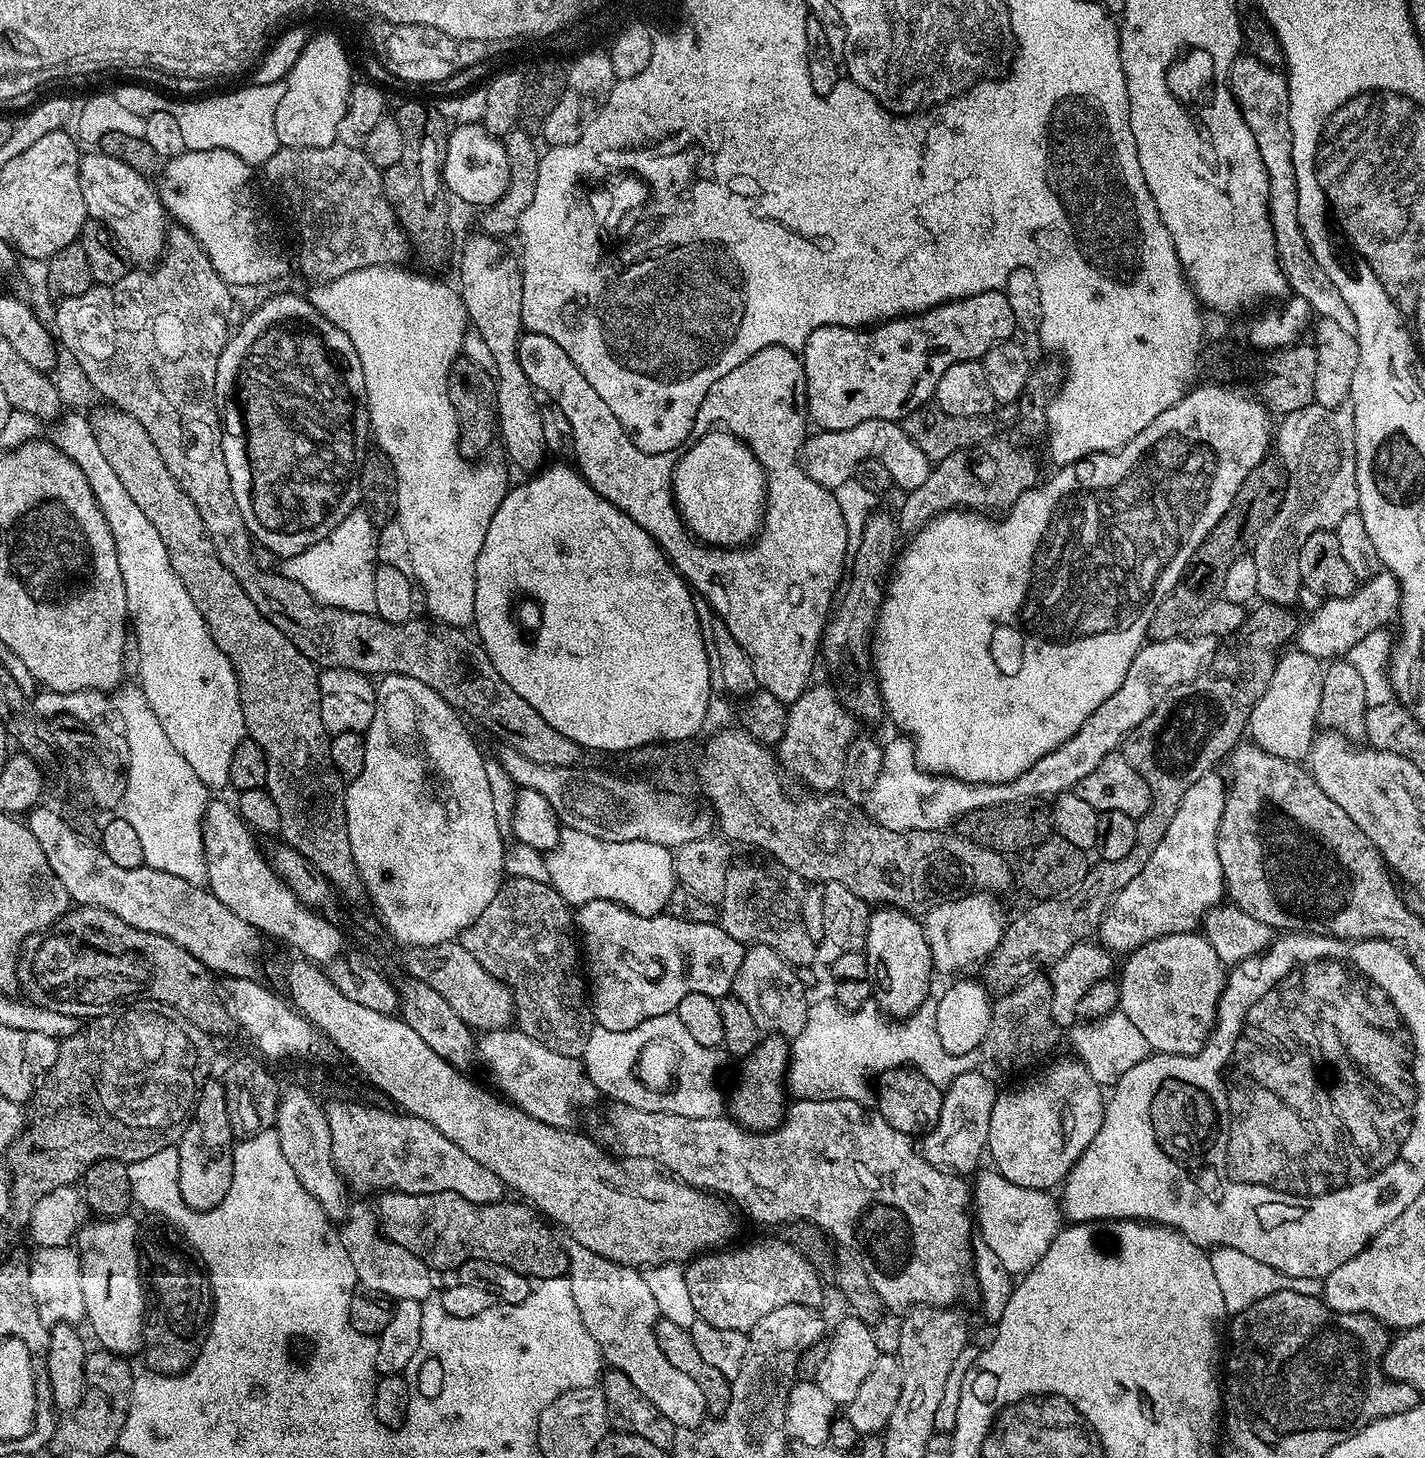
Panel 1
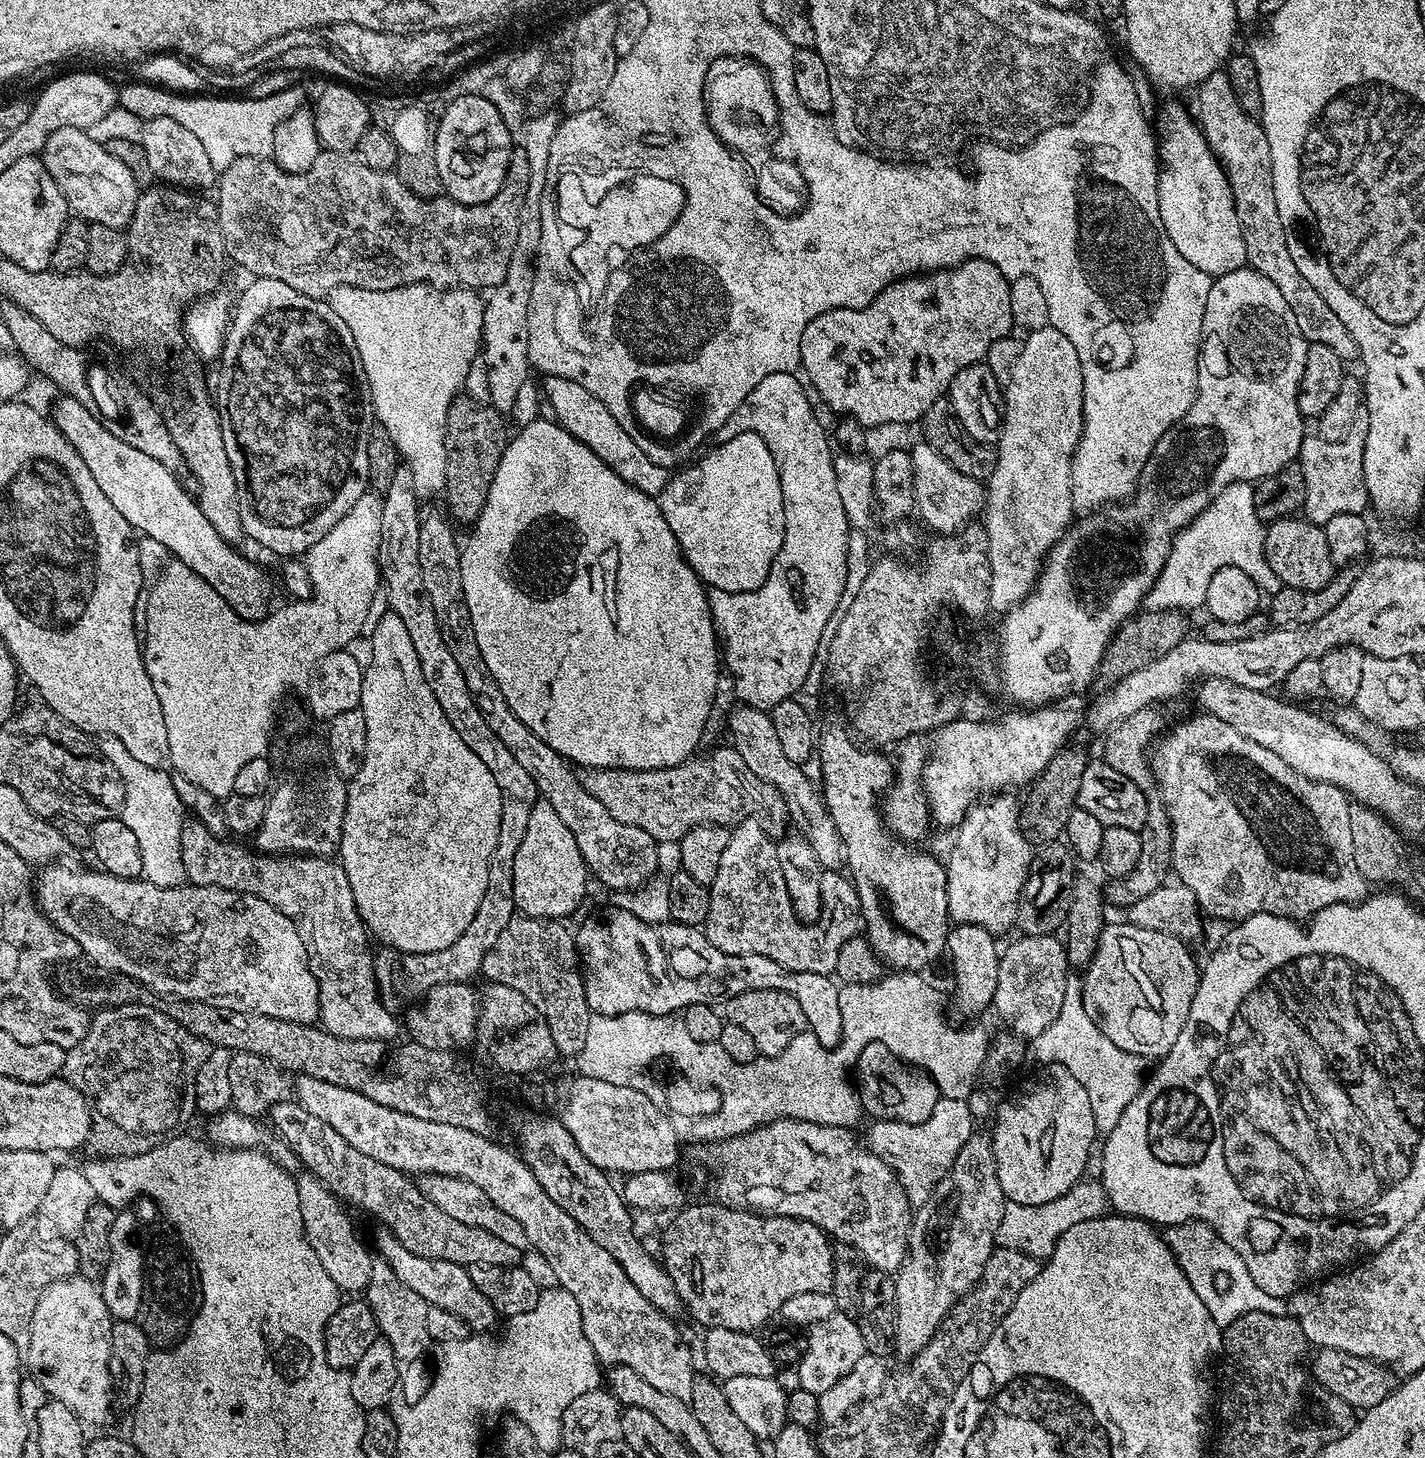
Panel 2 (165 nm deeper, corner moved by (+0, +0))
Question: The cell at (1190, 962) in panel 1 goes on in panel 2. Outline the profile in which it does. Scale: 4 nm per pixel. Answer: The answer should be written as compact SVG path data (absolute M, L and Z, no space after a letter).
M1121 922L1121 924L1105 923L1104 928L1101 930L1100 943L1097 946L1096 953L1088 966L1083 969L1084 985L1079 985L1078 991L1084 1003L1086 1014L1090 1014L1092 1021L1100 1027L1100 1032L1106 1034L1106 1038L1110 1038L1110 1042L1114 1042L1114 1046L1118 1046L1135 1056L1159 1058L1172 1049L1174 1042L1178 1042L1178 1034L1182 1034L1182 1026L1186 1026L1190 1014L1190 1002L1194 1002L1194 994L1198 990L1198 982L1200 981L1198 960L1196 964L1196 960L1192 957L1192 952L1188 948L1191 947L1185 941L1178 939L1177 936L1162 934L1158 930L1142 930L1138 926L1127 922Z

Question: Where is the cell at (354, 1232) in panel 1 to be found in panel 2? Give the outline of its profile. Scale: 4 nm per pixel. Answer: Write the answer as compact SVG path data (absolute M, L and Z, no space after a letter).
M373 1259L366 1299L372 1307L379 1335L387 1340L388 1345L394 1350L397 1361L404 1363L405 1360L406 1363L412 1364L424 1351L424 1355L429 1351L428 1314L430 1305L421 1296L414 1294L414 1290L410 1290L410 1286L406 1286L406 1282L402 1282L402 1278L398 1278L398 1274L394 1274L394 1270L388 1265L387 1260Z

